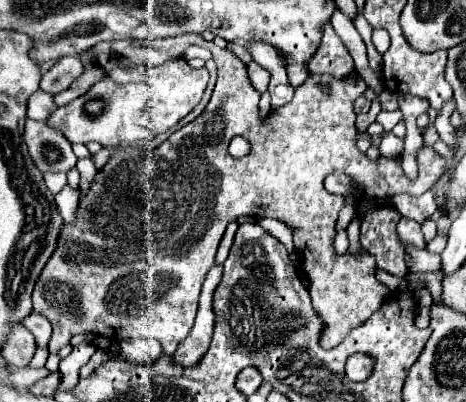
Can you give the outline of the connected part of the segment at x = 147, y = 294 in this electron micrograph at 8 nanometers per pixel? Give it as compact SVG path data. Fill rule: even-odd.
M212 46L210 50L214 54L214 62L218 64L218 82L206 110L194 122L174 132L166 142L162 142L154 150L122 146L116 148L120 152L116 152L110 162L96 174L94 184L86 194L86 200L80 200L76 208L76 222L62 224L54 256L50 256L32 294L34 310L48 318L54 328L48 344L52 354L56 354L62 346L70 344L72 336L86 332L110 340L154 338L162 344L164 354L174 354L180 340L188 336L194 324L202 280L214 264L222 232L230 222L234 222L242 214L254 218L270 216L282 220L284 224L290 224L290 230L294 232L294 246L300 254L302 270L310 282L308 290L312 296L312 304L326 322L326 328L322 332L324 348L338 346L340 340L352 328L366 322L370 314L374 314L382 306L384 298L390 294L390 290L376 280L376 262L368 252L360 256L354 256L350 252L340 256L336 254L336 220L344 198L330 194L324 188L324 178L336 170L348 172L356 184L354 198L358 202L394 196L402 192L420 196L440 180L440 176L448 168L448 162L432 148L420 148L416 152L420 172L418 178L412 181L406 178L402 170L400 156L384 158L384 164L380 164L380 160L370 160L364 152L360 152L356 148L356 114L352 110L352 102L368 90L368 84L358 74L350 74L346 76L346 80L310 74L306 82L296 88L296 94L290 104L278 108L278 114L270 112L262 118L258 116L260 94L250 84L246 64L226 48ZM320 84L332 84L334 96L326 96ZM234 136L242 136L250 142L250 156L230 156L228 144Z

